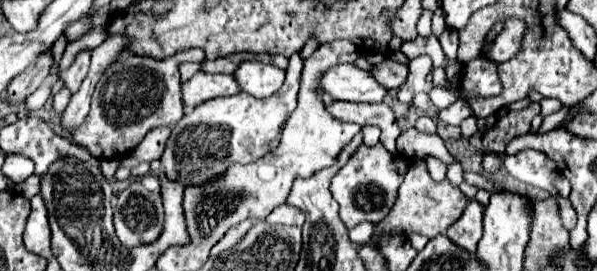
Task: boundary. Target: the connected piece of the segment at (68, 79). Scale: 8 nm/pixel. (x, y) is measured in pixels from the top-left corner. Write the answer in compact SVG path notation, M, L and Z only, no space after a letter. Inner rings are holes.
M82 51L82 53L76 55L74 63L64 73L60 73L60 79L64 81L64 87L70 93L76 93L80 89L80 83L84 81L84 77L88 73L88 65L90 65L90 53Z

